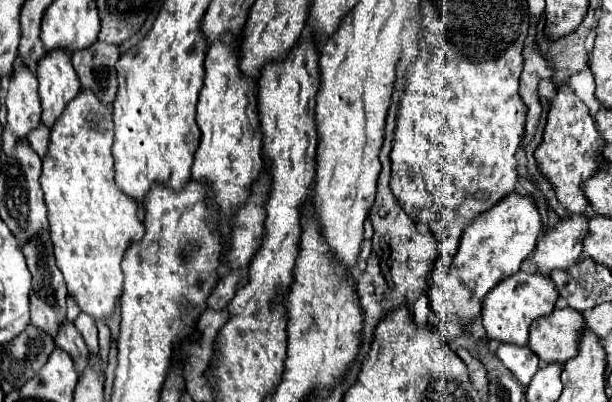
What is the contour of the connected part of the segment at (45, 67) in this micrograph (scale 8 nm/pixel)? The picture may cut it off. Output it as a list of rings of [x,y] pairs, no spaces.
[[[52,51],[50,55],[46,55],[38,63],[36,77],[40,83],[38,93],[40,93],[40,101],[42,101],[42,123],[50,129],[54,125],[54,121],[58,121],[58,115],[62,115],[66,105],[80,93],[80,81],[78,81],[78,75],[74,73],[74,67],[70,63],[70,55],[62,53],[62,51]]]

